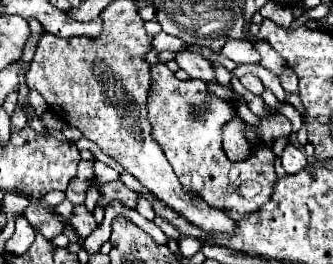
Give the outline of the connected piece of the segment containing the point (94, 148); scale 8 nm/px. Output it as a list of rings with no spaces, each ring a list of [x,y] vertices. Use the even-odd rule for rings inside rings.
[[[82,137],[77,142],[75,142],[75,145],[80,151],[88,149],[89,151],[92,152],[95,160],[104,162],[106,165],[113,168],[118,173],[122,173],[125,171],[124,168],[118,162],[113,160],[111,157],[103,154],[100,148],[95,143],[91,142],[90,140],[87,140],[86,138]]]

